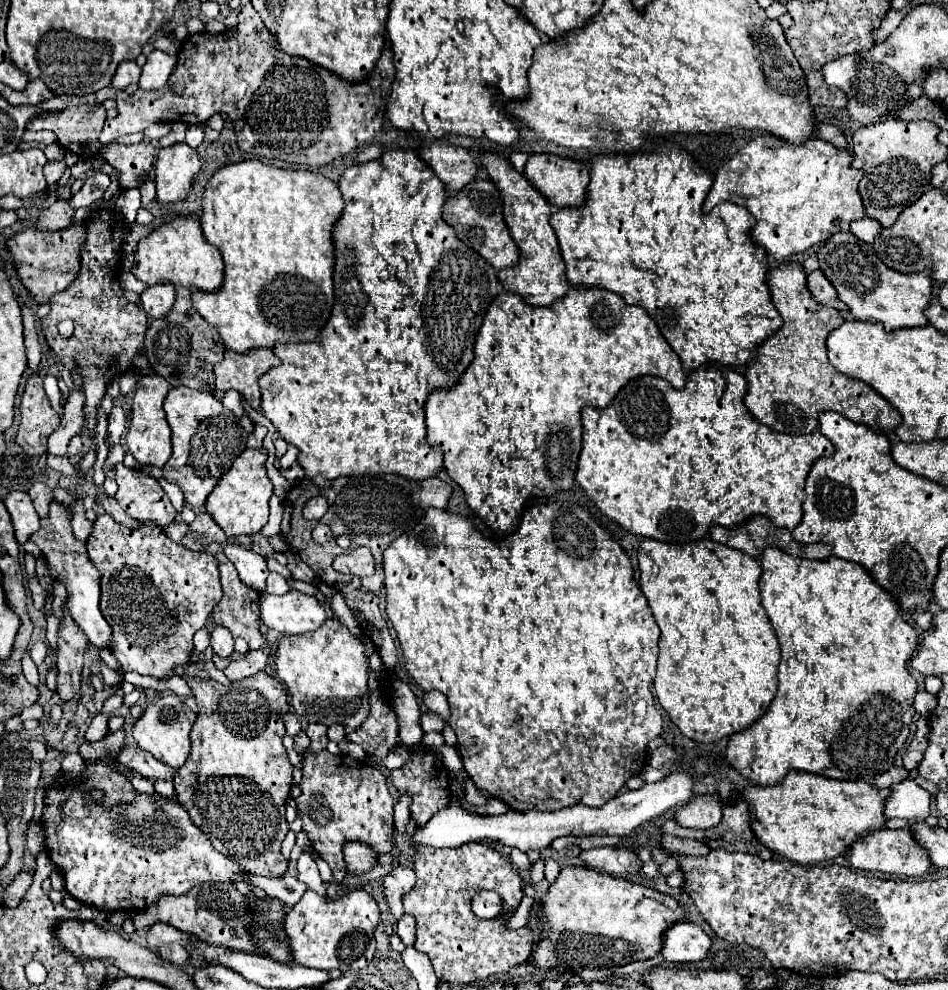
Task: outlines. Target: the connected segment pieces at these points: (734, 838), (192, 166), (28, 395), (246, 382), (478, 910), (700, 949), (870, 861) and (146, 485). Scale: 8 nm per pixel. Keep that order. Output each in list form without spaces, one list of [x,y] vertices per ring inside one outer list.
[[[745,802],[723,804],[723,820],[709,830],[693,830],[679,826],[673,818],[668,819],[659,828],[660,834],[670,834],[682,838],[695,838],[707,842],[709,848],[723,848],[727,852],[747,852],[757,854],[765,860],[773,858],[773,852],[767,850],[749,828],[749,812]]]
[[[187,142],[161,148],[155,162],[157,200],[161,204],[171,204],[187,198],[191,182],[199,168],[199,154]]]
[[[37,374],[29,376],[19,410],[21,410],[21,422],[15,438],[17,444],[31,456],[45,454],[47,438],[57,428],[57,412],[49,404],[41,376]]]
[[[271,348],[263,350],[249,350],[247,354],[235,354],[233,350],[225,352],[223,362],[213,366],[217,378],[217,390],[237,390],[245,396],[247,404],[257,410],[261,406],[259,398],[259,376],[269,368],[279,366],[279,358],[273,354]]]
[[[479,892],[473,896],[473,912],[479,918],[495,918],[501,908],[501,898],[495,892]]]
[[[683,920],[675,922],[675,926],[669,926],[669,930],[663,934],[663,958],[667,962],[697,962],[703,960],[709,952],[711,940],[709,936],[693,922]]]
[[[907,828],[903,830],[875,830],[867,834],[865,838],[857,840],[849,846],[849,862],[855,870],[861,872],[887,872],[897,876],[921,876],[931,870],[931,862],[927,858],[927,852],[913,840],[911,832]]]
[[[115,464],[113,478],[119,486],[115,498],[129,516],[141,522],[153,520],[161,528],[169,526],[175,520],[177,510],[167,500],[165,492],[153,476],[127,468],[125,464]]]

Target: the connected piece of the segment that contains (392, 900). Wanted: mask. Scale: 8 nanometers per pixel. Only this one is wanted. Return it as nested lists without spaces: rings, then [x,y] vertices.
[[[395,866],[385,878],[383,878],[383,894],[389,902],[389,908],[393,912],[395,918],[399,918],[403,914],[403,906],[401,906],[401,896],[407,894],[413,886],[415,886],[417,878],[415,878],[415,870],[411,866]]]

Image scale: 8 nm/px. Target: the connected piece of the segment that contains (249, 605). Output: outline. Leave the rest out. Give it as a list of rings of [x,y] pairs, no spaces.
[[[209,544],[207,546],[207,552],[209,554],[213,554],[213,556],[217,556],[217,560],[219,560],[219,574],[221,574],[221,586],[223,586],[223,598],[221,598],[221,602],[215,606],[215,610],[213,610],[213,620],[215,620],[215,624],[223,624],[223,626],[227,626],[229,630],[231,630],[231,634],[235,636],[235,638],[243,638],[243,640],[247,640],[247,644],[249,644],[249,648],[251,650],[257,650],[257,648],[261,648],[263,644],[265,644],[265,636],[263,636],[263,632],[261,632],[261,628],[259,628],[259,622],[261,622],[261,618],[259,618],[259,602],[261,602],[261,592],[257,592],[255,588],[251,588],[251,586],[247,586],[247,584],[243,584],[241,582],[241,578],[239,578],[239,574],[237,574],[237,570],[235,570],[235,566],[227,560],[227,556],[223,554],[223,546],[221,544]]]

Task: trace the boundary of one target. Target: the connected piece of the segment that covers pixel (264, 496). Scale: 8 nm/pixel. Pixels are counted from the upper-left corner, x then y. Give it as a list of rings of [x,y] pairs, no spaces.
[[[265,448],[257,450],[243,450],[243,454],[233,462],[229,472],[219,480],[215,490],[209,494],[205,508],[213,516],[213,520],[223,528],[227,536],[239,534],[257,534],[269,518],[269,498],[273,494],[273,484],[267,476],[267,462],[269,452]]]

